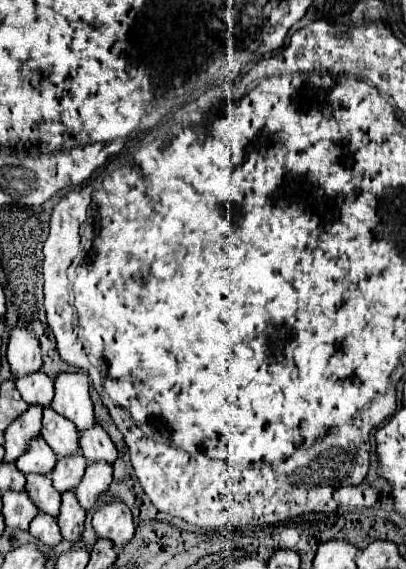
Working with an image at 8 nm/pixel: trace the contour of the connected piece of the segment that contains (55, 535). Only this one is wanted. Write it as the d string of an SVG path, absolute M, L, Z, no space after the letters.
M39 512L35 516L35 520L31 522L31 528L29 528L29 534L37 540L41 540L45 546L57 546L63 538L61 538L61 532L59 532L59 526L57 526L57 520L51 520L51 516L43 516L43 512Z

